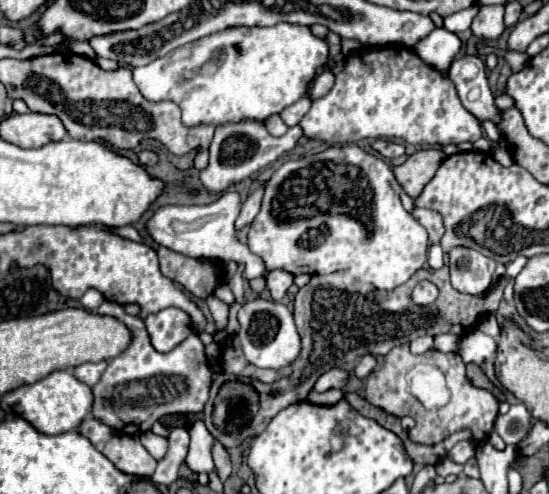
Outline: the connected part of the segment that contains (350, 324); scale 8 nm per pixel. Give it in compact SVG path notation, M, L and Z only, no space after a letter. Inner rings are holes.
M443 265L437 271L419 269L405 285L401 285L393 291L379 291L371 285L361 285L349 273L313 275L311 283L307 283L303 289L299 289L299 293L295 297L295 323L297 323L297 331L301 335L301 353L293 363L293 373L289 377L281 377L279 381L275 381L271 385L271 391L269 391L269 385L251 381L253 389L259 393L259 411L253 415L253 419L249 421L249 425L243 431L221 433L213 425L211 413L213 413L213 399L217 395L221 383L227 381L227 375L223 373L221 379L217 379L217 383L213 383L213 387L211 387L211 397L205 405L203 421L205 421L207 429L211 431L211 435L215 439L219 439L225 449L239 447L247 437L259 435L281 409L285 409L293 403L305 401L307 393L313 389L315 381L333 367L343 367L343 365L363 357L365 353L381 357L391 347L413 341L423 335L453 333L457 337L463 337L471 329L473 323L475 323L475 327L479 325L479 319L483 319L483 315L497 311L497 305L503 297L503 287L507 283L509 283L509 277L499 277L497 283L487 291L487 295L463 295L451 287L447 265ZM421 279L429 279L439 289L439 297L433 301L433 305L421 307L421 305L413 303L413 299L411 299L411 291ZM311 301L313 301L313 327L311 327Z

